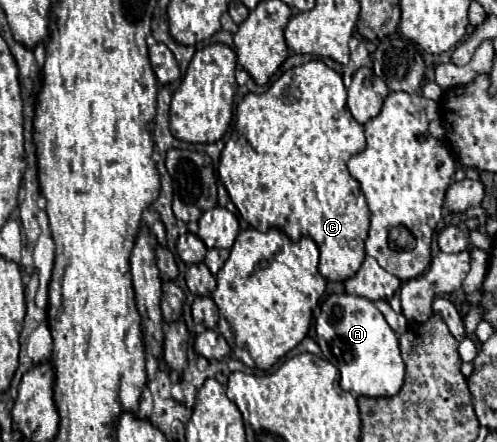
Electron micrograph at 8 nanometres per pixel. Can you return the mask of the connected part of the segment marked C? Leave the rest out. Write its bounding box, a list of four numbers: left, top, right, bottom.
[218,61,370,281]

